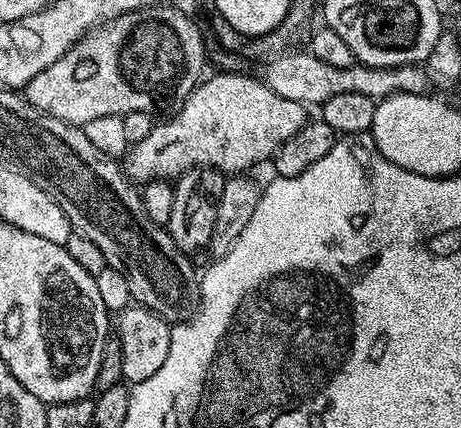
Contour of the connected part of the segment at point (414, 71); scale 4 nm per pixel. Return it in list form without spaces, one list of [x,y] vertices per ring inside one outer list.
[[[294,52],[278,54],[264,63],[263,81],[271,92],[279,92],[286,100],[295,100],[309,108],[320,107],[322,102],[331,100],[331,96],[340,96],[343,92],[359,92],[359,96],[371,96],[375,100],[395,96],[396,94],[424,94],[430,89],[429,77],[424,65],[415,66],[363,66],[355,64],[351,68],[331,68],[323,64],[314,54]]]

